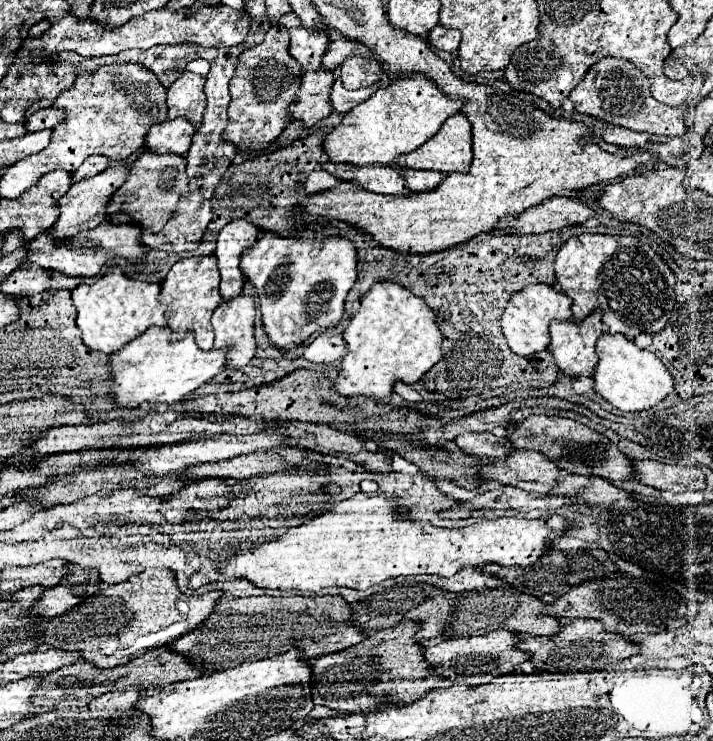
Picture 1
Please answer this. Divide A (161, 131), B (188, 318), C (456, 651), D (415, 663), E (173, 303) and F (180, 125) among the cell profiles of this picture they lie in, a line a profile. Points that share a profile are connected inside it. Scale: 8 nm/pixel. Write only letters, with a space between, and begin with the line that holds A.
A F
B E
C
D

